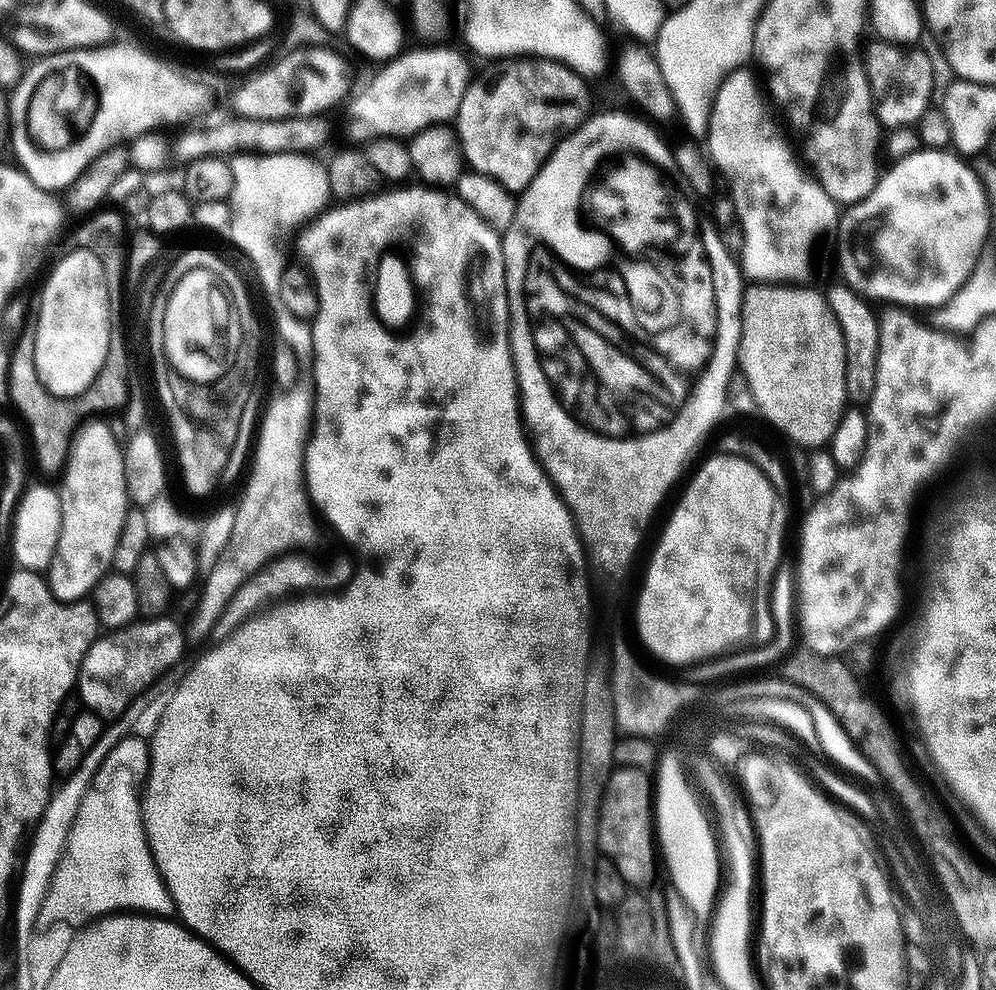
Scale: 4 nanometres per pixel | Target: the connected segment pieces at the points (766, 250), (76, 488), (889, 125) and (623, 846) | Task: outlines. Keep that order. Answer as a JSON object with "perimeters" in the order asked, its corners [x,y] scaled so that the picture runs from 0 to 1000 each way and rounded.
{"perimeters":[[[[751,71],[732,75],[725,83],[716,103],[709,138],[709,154],[718,173],[724,179],[727,177],[735,189],[733,197],[739,205],[739,221],[742,229],[747,229],[747,256],[742,256],[741,259],[746,278],[755,285],[810,288],[814,284],[811,282],[815,279],[815,258],[819,255],[819,245],[831,233],[832,237],[840,229],[841,207],[833,200],[833,196],[829,196],[818,177],[809,172],[808,167],[801,161],[800,151],[798,154],[791,146],[790,139],[783,133],[770,103],[767,102],[768,94],[765,89],[764,93]]],[[[89,423],[77,432],[68,455],[68,468],[62,474],[64,490],[58,493],[61,503],[61,537],[52,570],[46,577],[46,585],[52,599],[65,608],[85,605],[97,588],[108,581],[112,574],[114,552],[118,552],[118,539],[122,539],[122,527],[131,512],[121,445],[116,445],[111,430],[100,424],[103,423]]],[[[879,42],[871,48],[871,81],[870,88],[876,90],[880,118],[889,130],[916,129],[924,121],[929,112],[937,104],[936,92],[940,89],[940,69],[936,61],[928,53],[923,53],[923,47],[908,47],[898,44]]],[[[618,774],[609,781],[606,792],[606,805],[602,808],[602,833],[598,836],[598,848],[602,852],[602,861],[610,866],[619,877],[620,883],[631,895],[651,893],[661,875],[661,861],[657,856],[657,792],[652,781],[646,776]]]]}

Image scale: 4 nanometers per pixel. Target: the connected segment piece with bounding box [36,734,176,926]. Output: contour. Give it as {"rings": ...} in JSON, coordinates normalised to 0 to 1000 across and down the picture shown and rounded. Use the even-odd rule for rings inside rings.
{"rings":[[[131,741],[122,745],[122,749],[118,749],[118,754],[114,754],[114,758],[106,762],[106,766],[102,766],[102,774],[98,774],[98,782],[94,782],[82,806],[82,814],[78,814],[74,834],[70,834],[64,865],[54,879],[52,890],[46,899],[46,907],[38,919],[38,932],[54,935],[60,931],[90,931],[99,929],[102,925],[120,922],[169,927],[176,922],[177,912],[171,907],[159,883],[159,875],[149,854],[149,843],[145,840],[141,810],[143,797],[149,786],[151,752],[146,744],[145,748],[137,742]]]}

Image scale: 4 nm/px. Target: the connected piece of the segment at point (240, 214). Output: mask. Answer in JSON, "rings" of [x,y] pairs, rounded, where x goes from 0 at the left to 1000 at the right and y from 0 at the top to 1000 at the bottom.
{"rings":[[[266,154],[264,156],[237,156],[232,159],[231,165],[233,168],[233,175],[235,176],[235,188],[233,189],[233,196],[231,199],[231,206],[235,211],[233,217],[233,232],[231,235],[231,242],[234,242],[243,254],[249,258],[251,266],[257,270],[257,279],[265,287],[273,287],[273,289],[280,288],[281,278],[285,275],[287,264],[285,264],[285,255],[281,252],[280,242],[284,240],[288,234],[296,235],[302,229],[305,223],[316,219],[318,216],[326,213],[330,209],[331,199],[333,193],[331,192],[331,184],[329,183],[329,172],[324,165],[317,163],[318,159],[313,156],[306,156],[303,154]]]}

